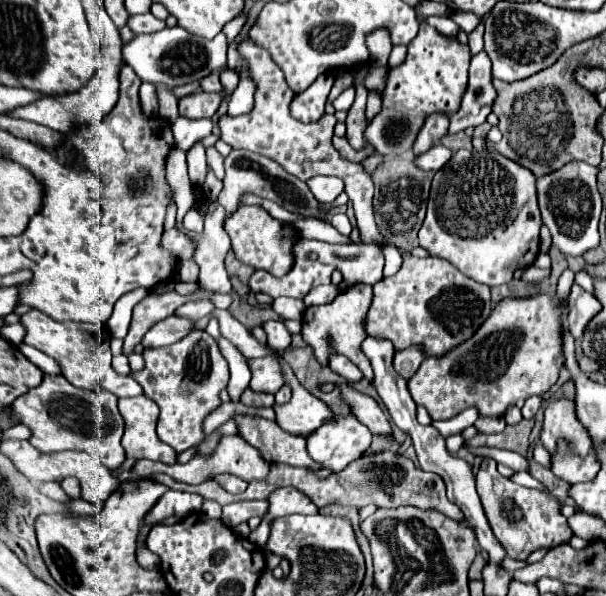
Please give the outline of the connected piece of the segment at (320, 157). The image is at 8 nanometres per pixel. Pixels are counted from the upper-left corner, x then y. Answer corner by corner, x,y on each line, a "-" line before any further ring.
243,41
239,45
239,53
247,57
247,73
251,73
251,81
255,81
255,109
251,113
245,113
243,117
231,117
231,115
221,115
217,121
217,127
221,131
221,139
231,145
233,149
247,149
259,155
265,155
269,159
275,159
287,173
299,177
301,181
307,181
309,177
315,175
335,175
345,181
345,193
349,195
355,215
357,215
357,225
361,231
363,243
379,243
383,237
379,235
373,219
373,181
371,175
363,171
359,163
349,163
341,159
341,155
333,149
331,137
333,137
333,125
337,119
333,115
323,115
317,123
305,125
295,121
289,115
289,103
293,97
291,87
287,85
283,71
271,61
269,53
261,47
257,47
253,41

